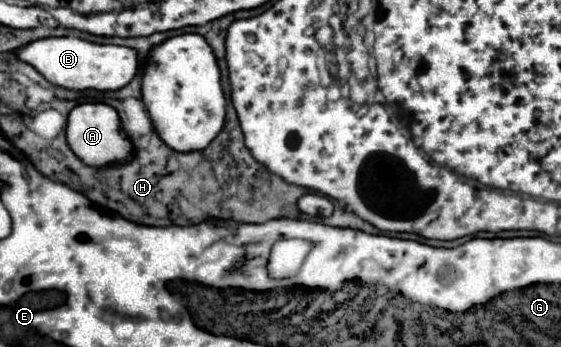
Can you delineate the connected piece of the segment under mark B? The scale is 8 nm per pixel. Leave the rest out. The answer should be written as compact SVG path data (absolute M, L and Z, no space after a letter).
M46 37L32 41L24 47L18 47L16 57L28 65L32 65L38 73L44 75L52 85L74 89L74 91L118 91L126 87L138 73L138 51L122 45L108 43L92 43L78 37Z

